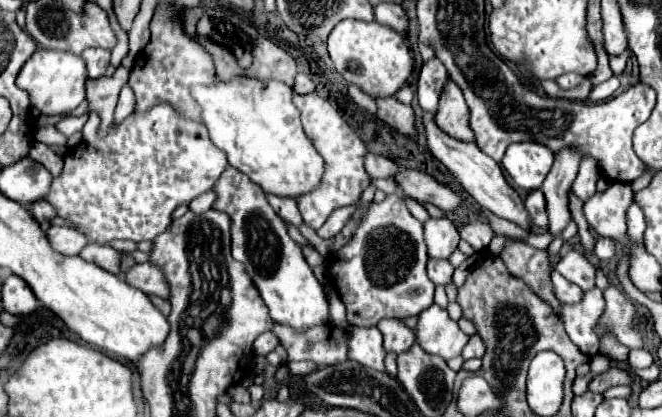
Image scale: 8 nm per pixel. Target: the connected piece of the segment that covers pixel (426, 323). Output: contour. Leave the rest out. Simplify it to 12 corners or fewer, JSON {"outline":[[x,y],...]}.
{"outline":[[439,305],[419,313],[415,343],[445,361],[469,337]]}

